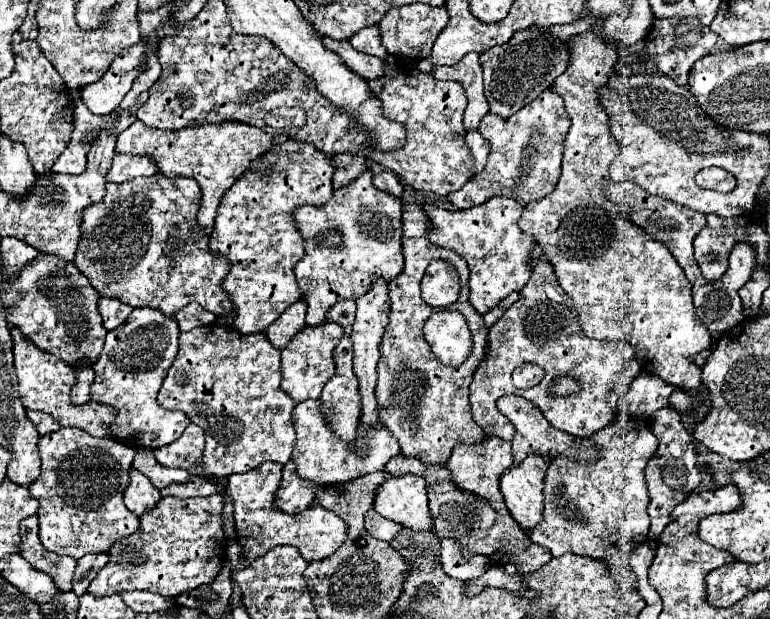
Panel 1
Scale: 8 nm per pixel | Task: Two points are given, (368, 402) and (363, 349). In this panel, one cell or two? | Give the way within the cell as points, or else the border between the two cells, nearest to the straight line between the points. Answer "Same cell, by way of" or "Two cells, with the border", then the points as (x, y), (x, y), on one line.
Same cell, by way of (364, 376)

